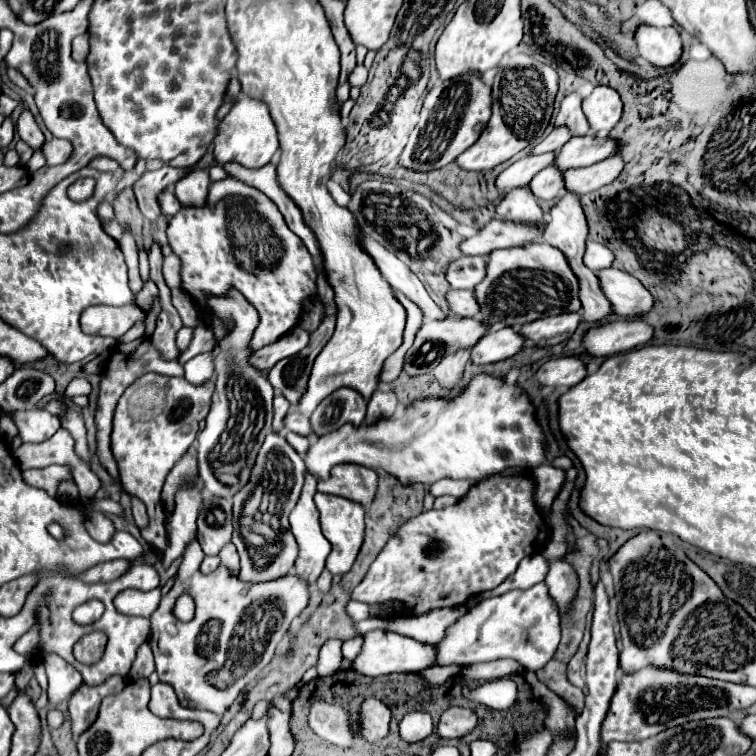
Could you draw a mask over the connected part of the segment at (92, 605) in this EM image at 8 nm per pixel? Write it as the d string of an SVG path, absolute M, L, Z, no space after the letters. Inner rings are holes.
M92 600L92 602L86 602L82 606L78 606L72 614L72 618L78 622L78 624L92 624L96 622L104 612L104 604L100 604L98 600Z

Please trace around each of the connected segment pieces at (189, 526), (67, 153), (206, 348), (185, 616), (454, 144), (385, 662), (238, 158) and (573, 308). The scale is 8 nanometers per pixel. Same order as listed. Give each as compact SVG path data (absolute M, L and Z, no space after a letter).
M182 488L176 494L176 508L166 518L168 530L168 548L162 556L162 564L170 566L172 560L180 558L186 546L196 540L196 518L202 504L200 488Z
M52 138L50 142L44 144L44 156L46 156L48 166L64 164L72 156L72 144L62 138Z
M200 323L194 328L190 348L180 354L178 362L184 364L184 362L188 362L188 360L194 358L194 356L198 356L198 354L202 354L202 352L212 352L212 350L214 350L214 332L212 332L212 328L208 328L205 323Z
M180 596L176 606L174 606L174 614L178 620L190 620L192 618L192 600L190 596Z
M468 72L468 76L458 76L456 80L438 82L426 96L420 122L414 128L400 162L406 168L428 172L454 162L468 146L472 146L482 130L486 128L492 114L492 88L484 84L482 76Z
M372 630L364 636L364 648L360 656L354 660L352 668L364 676L376 678L376 676L394 674L394 672L420 672L420 670L436 666L432 664L432 660L436 660L434 644L424 644L414 638L406 638L398 632L390 632L390 630Z
M242 96L228 116L220 122L220 134L214 140L214 156L220 164L238 162L246 168L260 168L268 164L278 150L278 132L268 114L268 106L262 100Z
M544 242L492 252L488 258L486 278L474 288L482 318L494 326L498 322L504 326L524 326L544 316L578 312L578 292L580 282L576 280L576 274L572 272L564 252Z

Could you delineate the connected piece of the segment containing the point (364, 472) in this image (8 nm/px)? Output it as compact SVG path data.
M338 464L332 468L328 480L318 482L318 490L370 506L376 494L376 482L378 476L370 468L358 464Z

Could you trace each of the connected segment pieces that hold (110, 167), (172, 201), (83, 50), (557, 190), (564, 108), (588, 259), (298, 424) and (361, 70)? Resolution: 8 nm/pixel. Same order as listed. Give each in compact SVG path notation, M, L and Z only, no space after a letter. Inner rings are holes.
M98 156L98 158L90 160L88 166L90 166L90 168L96 168L96 170L100 170L100 172L114 172L114 170L120 168L120 164L118 164L116 160L108 158L108 156Z
M166 190L164 194L160 194L160 206L162 206L162 212L168 216L174 216L182 208L174 196L174 190Z
M82 34L72 42L72 58L76 62L84 62L86 56L88 56L88 34Z
M554 164L540 170L530 182L534 196L542 198L542 200L558 198L564 192L564 176L562 174L564 172L560 172L560 168L554 168Z
M572 92L562 100L560 112L556 116L556 126L568 126L568 130L574 136L588 134L590 126L588 126L588 120L586 120L584 112L582 112L582 96L580 94Z
M588 240L588 242L586 242L584 264L586 264L590 270L610 268L612 262L614 262L614 254L610 252L608 246L604 246L604 244L600 244L600 242L594 242L594 240Z
M290 410L288 414L286 414L286 418L284 418L284 428L288 430L288 432L296 432L296 434L310 434L310 422L308 422L308 418L304 418L304 416L300 416L300 412L296 412L296 410Z
M356 66L354 70L352 70L352 74L348 76L348 82L350 82L350 86L354 88L360 88L364 82L366 82L366 76L368 76L368 70L364 68L364 66Z

